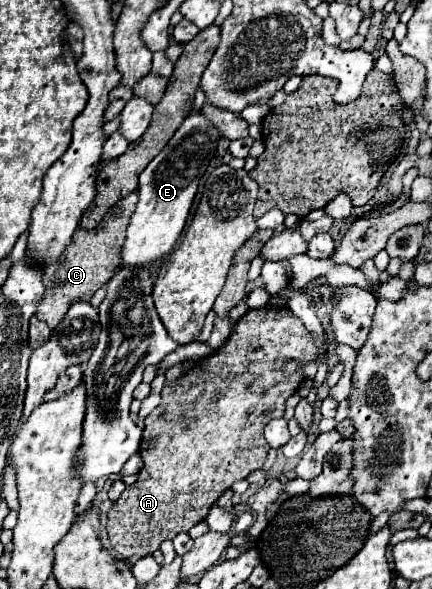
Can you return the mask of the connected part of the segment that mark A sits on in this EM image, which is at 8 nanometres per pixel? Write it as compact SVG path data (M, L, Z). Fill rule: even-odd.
M255 309L247 311L233 329L229 341L203 361L197 361L183 377L173 385L165 385L161 403L145 417L143 439L139 455L143 467L139 479L125 487L121 497L113 503L107 513L107 535L111 547L127 559L129 565L141 557L151 555L167 539L173 539L181 531L189 531L193 525L203 521L213 503L239 479L245 479L255 469L261 469L269 451L269 443L263 437L265 423L283 417L285 401L293 395L303 375L283 375L283 363L293 357L297 361L311 361L317 357L317 349L311 341L305 325L287 309Z

